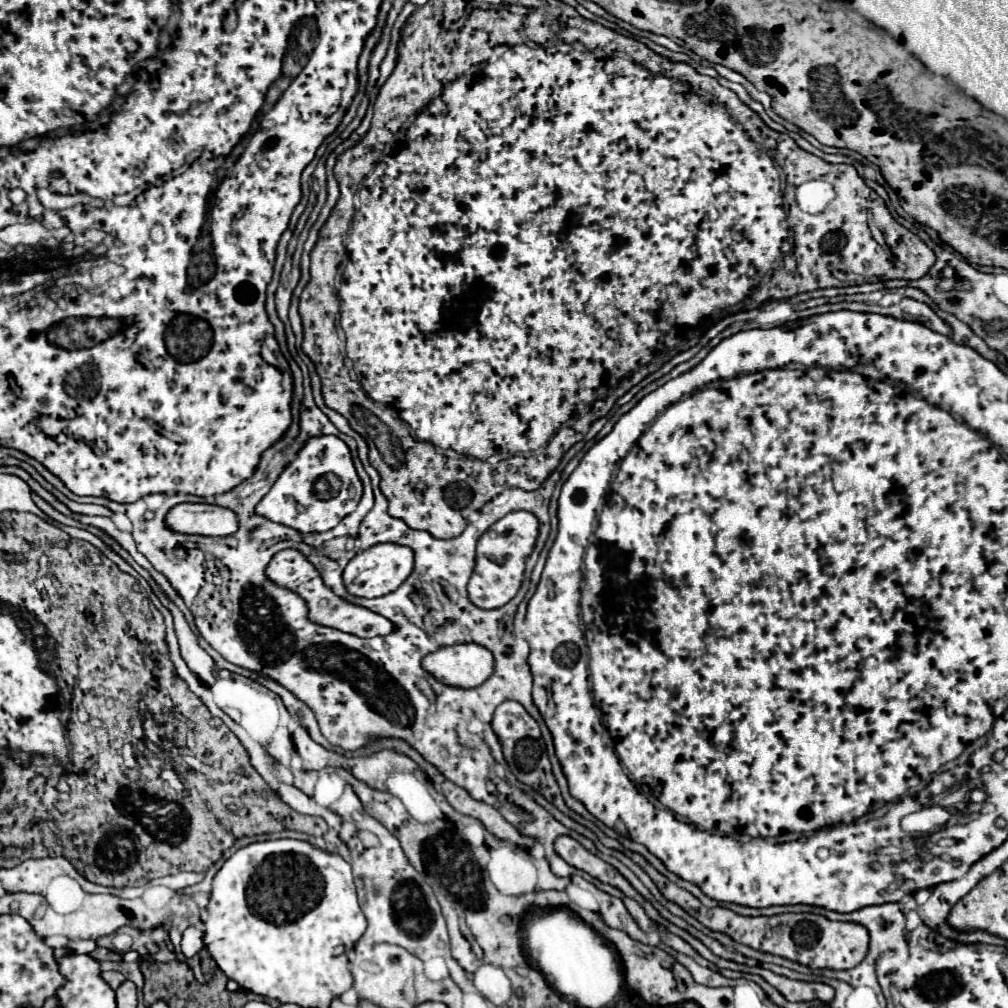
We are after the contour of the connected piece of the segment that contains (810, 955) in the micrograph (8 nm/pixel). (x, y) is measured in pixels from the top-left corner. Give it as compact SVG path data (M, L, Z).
M625 851L659 887L665 899L677 903L683 907L689 915L693 915L699 923L709 927L711 931L719 931L729 935L733 941L739 941L751 949L779 955L791 961L797 961L801 965L807 965L811 969L853 969L859 965L865 955L867 955L867 945L869 945L869 933L863 925L857 923L841 923L841 921L829 921L823 915L813 915L813 913L785 913L785 915L775 915L775 917L741 917L735 915L729 909L723 907L713 907L705 909L689 891L679 889L675 883L671 883L667 877L663 877L659 871L655 871L641 855Z

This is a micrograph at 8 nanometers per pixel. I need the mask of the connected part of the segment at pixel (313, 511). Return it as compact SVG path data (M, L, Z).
M335 435L307 439L295 459L281 471L269 493L259 501L255 513L301 533L329 531L355 511L363 485L353 469L349 447Z

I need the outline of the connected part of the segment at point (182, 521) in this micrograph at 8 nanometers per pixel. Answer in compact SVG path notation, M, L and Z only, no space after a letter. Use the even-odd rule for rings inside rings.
M181 503L169 509L165 525L183 535L233 535L237 531L237 517L233 511L217 505L199 505L199 503Z

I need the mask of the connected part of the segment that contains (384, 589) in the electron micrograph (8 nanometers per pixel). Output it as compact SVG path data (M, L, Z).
M379 543L357 553L343 571L343 583L355 597L381 597L395 591L413 571L413 551L395 543Z

